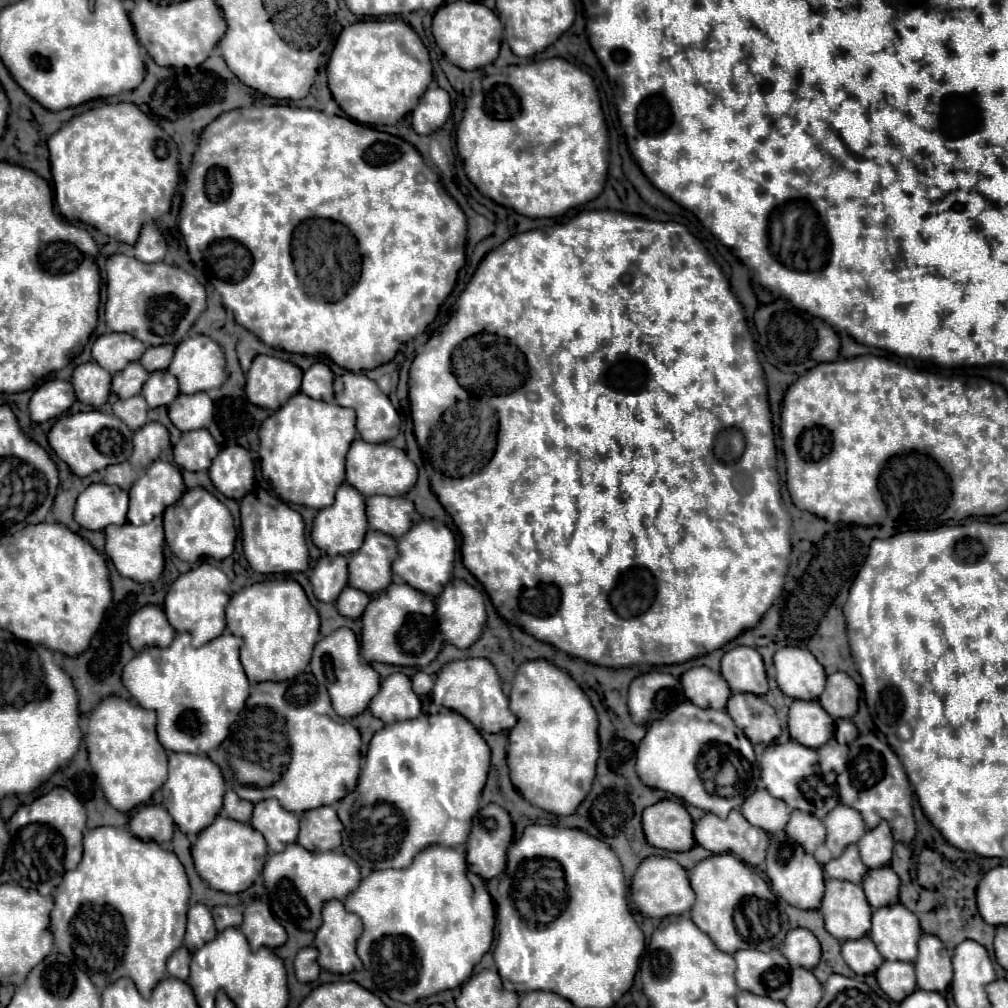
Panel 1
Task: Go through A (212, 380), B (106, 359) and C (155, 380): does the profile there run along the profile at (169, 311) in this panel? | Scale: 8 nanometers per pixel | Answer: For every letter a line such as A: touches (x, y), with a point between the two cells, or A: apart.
A: touches (183, 338)
B: touches (131, 335)
C: apart

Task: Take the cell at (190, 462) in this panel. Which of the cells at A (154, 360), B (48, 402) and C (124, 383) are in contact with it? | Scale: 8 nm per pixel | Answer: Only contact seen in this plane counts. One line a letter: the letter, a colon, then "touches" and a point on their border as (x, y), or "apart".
A: apart
B: apart
C: apart

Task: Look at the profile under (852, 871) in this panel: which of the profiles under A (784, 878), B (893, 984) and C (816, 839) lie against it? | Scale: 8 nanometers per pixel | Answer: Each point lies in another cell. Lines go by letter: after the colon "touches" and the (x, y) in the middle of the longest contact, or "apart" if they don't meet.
A: touches (823, 870)
B: apart
C: apart

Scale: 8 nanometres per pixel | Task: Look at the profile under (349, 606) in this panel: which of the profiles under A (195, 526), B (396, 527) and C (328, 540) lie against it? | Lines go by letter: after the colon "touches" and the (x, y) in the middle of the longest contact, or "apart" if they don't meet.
A: apart
B: apart
C: apart

